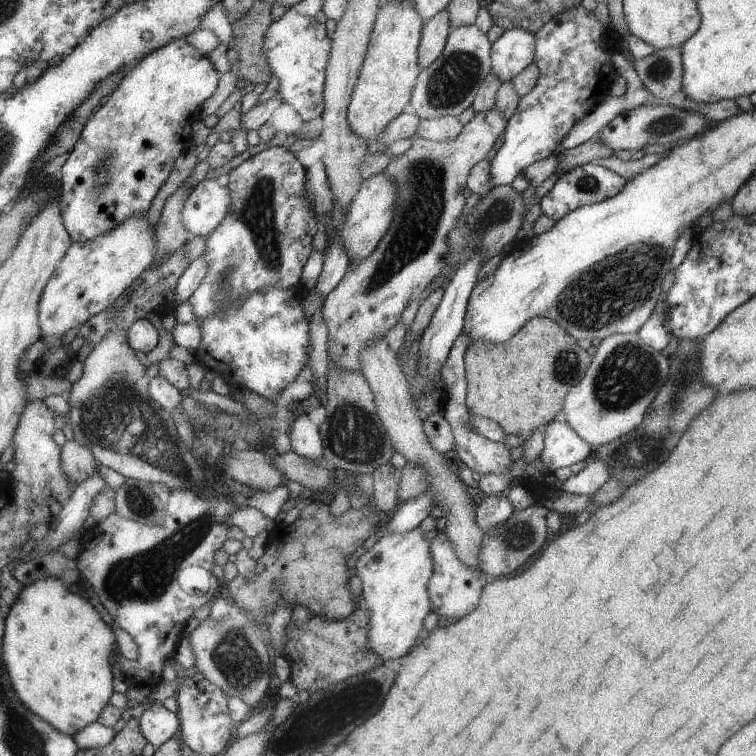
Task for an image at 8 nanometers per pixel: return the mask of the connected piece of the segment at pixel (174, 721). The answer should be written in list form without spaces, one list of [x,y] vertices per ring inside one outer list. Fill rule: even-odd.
[[[162,702],[147,704],[138,721],[144,739],[153,746],[161,746],[180,730],[180,719],[161,705]]]

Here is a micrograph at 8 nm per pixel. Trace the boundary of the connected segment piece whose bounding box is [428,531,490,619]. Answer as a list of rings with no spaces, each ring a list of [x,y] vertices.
[[[443,532],[438,533],[429,540],[429,554],[433,560],[432,577],[428,582],[429,602],[432,603],[432,612],[437,615],[461,618],[469,614],[477,602],[480,601],[481,589],[490,581],[490,578],[478,568],[465,566],[457,558],[451,540]]]

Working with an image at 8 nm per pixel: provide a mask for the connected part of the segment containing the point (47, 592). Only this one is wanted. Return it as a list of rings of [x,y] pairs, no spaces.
[[[43,576],[24,587],[6,618],[3,658],[19,700],[59,732],[74,737],[77,732],[99,720],[101,712],[115,693],[113,664],[109,662],[109,657],[115,657],[118,649],[115,634],[99,616],[94,600],[70,592],[69,584],[63,579]]]

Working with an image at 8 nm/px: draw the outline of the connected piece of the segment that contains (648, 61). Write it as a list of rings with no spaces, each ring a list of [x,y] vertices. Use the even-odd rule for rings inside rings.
[[[680,46],[655,50],[631,62],[643,88],[656,100],[664,101],[681,91],[682,60]]]

